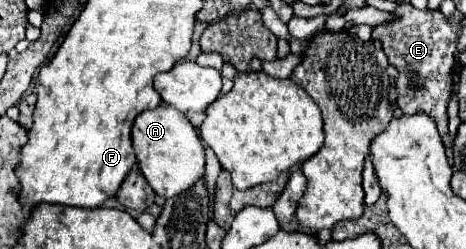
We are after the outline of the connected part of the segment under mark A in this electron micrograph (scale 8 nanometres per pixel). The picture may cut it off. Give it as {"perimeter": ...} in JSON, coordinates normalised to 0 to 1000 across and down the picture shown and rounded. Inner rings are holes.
{"perimeter":[[[345,414],[333,438],[315,438],[294,462],[285,494],[285,598],[294,622],[294,663],[324,743],[324,759],[345,791],[376,791],[393,759],[406,759],[440,695],[440,614],[436,574],[410,486],[376,430]]]}

